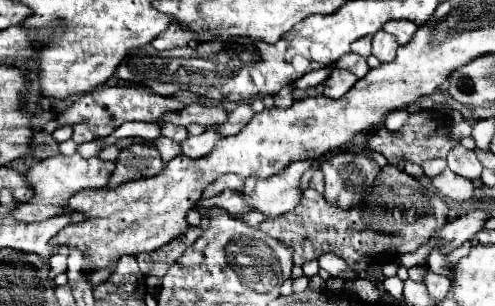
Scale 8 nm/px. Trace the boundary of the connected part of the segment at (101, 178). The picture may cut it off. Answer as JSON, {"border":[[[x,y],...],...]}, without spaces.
{"border":[[[78,152],[72,156],[52,156],[38,164],[34,164],[28,170],[28,180],[36,192],[36,196],[30,202],[18,203],[16,218],[24,222],[40,222],[49,218],[60,216],[66,212],[66,202],[80,190],[86,188],[104,188],[110,180],[110,174],[114,172],[116,162],[106,162],[102,158],[82,158]]]}

